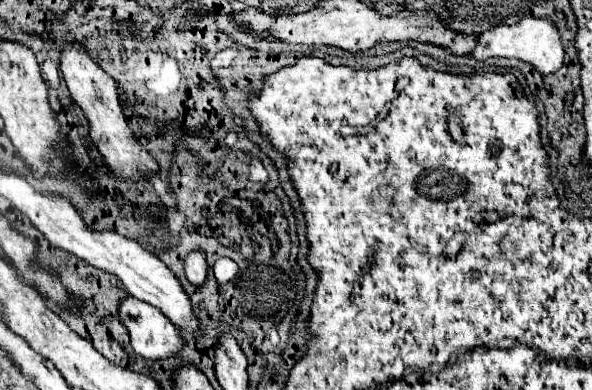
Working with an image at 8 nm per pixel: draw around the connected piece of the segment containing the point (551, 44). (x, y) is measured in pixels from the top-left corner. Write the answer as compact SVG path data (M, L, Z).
M523 17L515 25L497 25L495 29L489 29L489 31L481 33L479 41L477 41L477 47L471 55L479 61L485 61L489 57L523 59L523 61L535 65L535 69L541 71L543 75L549 75L549 73L557 73L563 67L565 49L563 49L563 43L561 43L559 27L553 21L549 21L547 17Z

